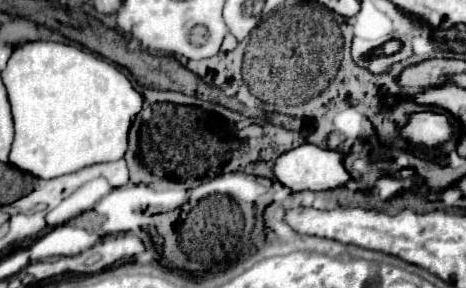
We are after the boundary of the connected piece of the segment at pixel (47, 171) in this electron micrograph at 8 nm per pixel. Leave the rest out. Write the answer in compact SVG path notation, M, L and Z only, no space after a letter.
M33 41L15 49L1 77L15 121L9 163L17 169L53 179L123 157L127 131L143 97L115 65L73 45Z

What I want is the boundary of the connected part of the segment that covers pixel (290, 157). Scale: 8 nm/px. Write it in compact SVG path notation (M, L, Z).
M301 145L293 151L283 153L277 161L275 161L275 175L277 179L289 187L291 191L303 191L303 189L311 189L311 191L327 191L333 187L339 187L343 183L347 183L351 177L343 167L343 155L337 151L329 151L329 149L321 149L317 145Z

